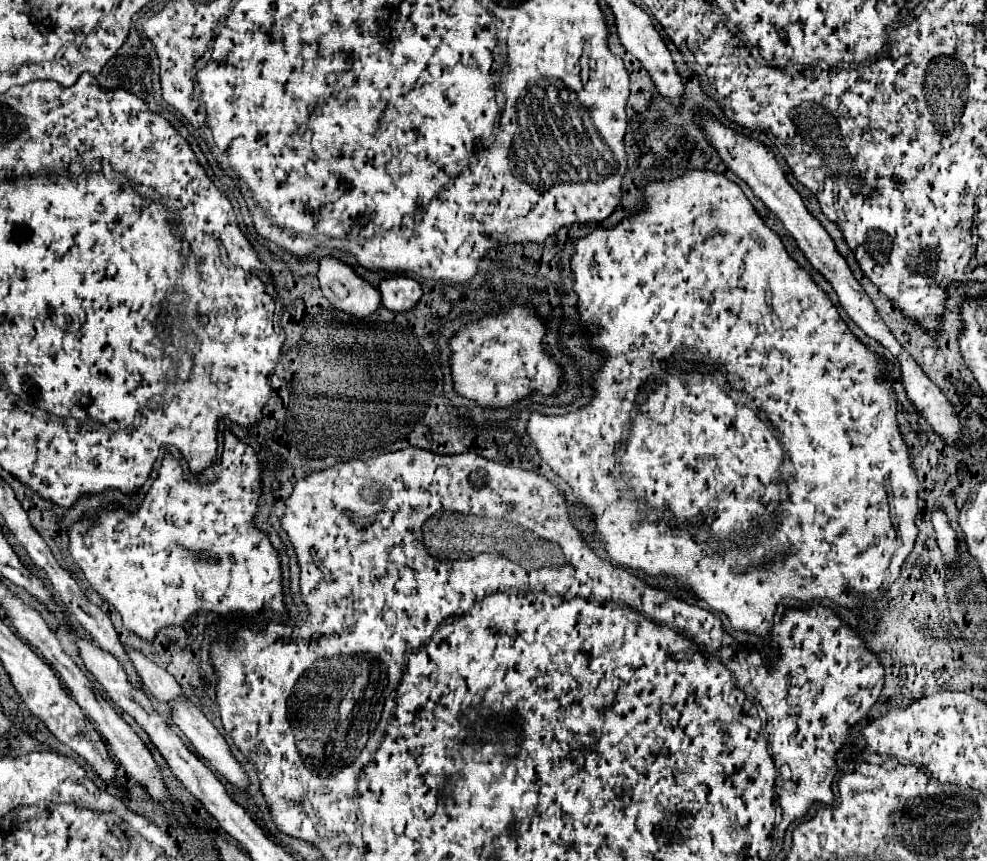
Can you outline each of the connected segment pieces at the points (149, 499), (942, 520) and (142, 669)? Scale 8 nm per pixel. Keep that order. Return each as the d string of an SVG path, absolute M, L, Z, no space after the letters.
M225 429L225 447L223 447L223 455L221 455L221 473L217 475L215 481L209 483L199 483L195 479L187 479L181 467L181 461L173 455L173 453L165 453L163 463L159 467L157 479L153 481L151 489L147 491L147 495L143 497L139 509L135 513L129 513L125 507L113 507L113 511L101 513L99 517L91 517L91 515L83 515L81 521L75 521L69 531L69 553L75 559L75 565L83 571L83 575L87 577L91 589L95 593L99 593L105 601L109 601L123 617L123 625L133 631L137 637L141 637L143 641L153 641L157 637L157 631L165 629L165 627L183 627L193 615L197 613L215 613L215 615L227 615L227 613L247 615L255 615L262 610L273 609L279 613L287 611L287 605L283 601L283 571L281 571L281 557L279 551L271 545L269 535L261 529L255 527L255 517L257 517L257 507L259 507L259 499L263 495L261 491L261 477L263 477L263 463L259 459L259 455L255 453L255 449L243 441L239 441L229 429Z
M933 511L931 519L933 519L933 529L935 529L935 535L937 535L939 549L945 555L945 563L949 563L949 561L955 559L955 545L957 545L955 531L949 527L947 515L943 511Z
M127 649L131 661L135 661L135 669L139 671L139 677L145 685L145 689L159 699L161 703L171 703L179 697L183 697L183 689L181 685L175 681L175 677L171 673L167 673L165 669L157 667L153 661L149 661L145 655L141 655L139 651Z

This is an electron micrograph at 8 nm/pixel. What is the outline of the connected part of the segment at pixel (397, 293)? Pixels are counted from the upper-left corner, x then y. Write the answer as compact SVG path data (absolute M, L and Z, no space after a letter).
M391 277L381 281L379 293L383 305L393 313L407 313L417 307L423 291L421 285L411 277Z

